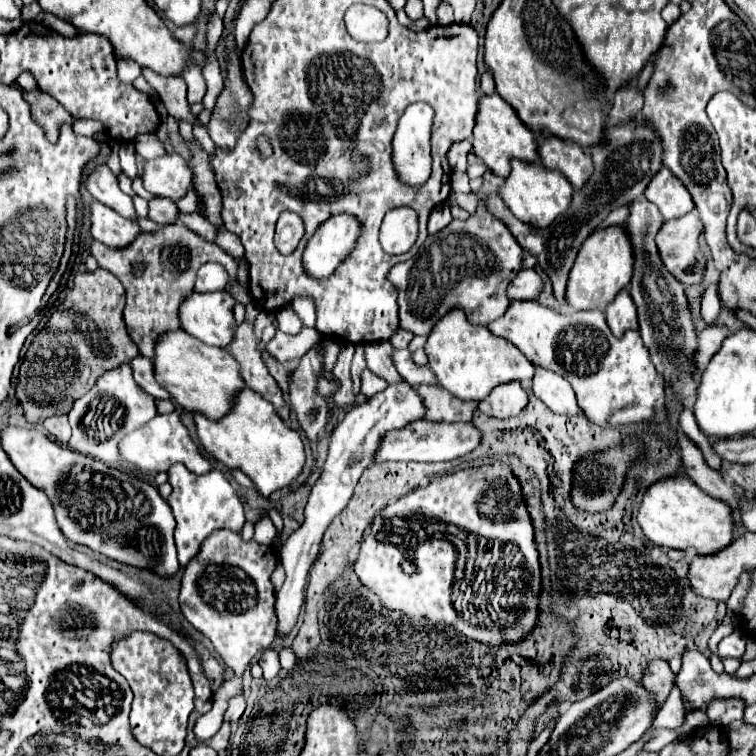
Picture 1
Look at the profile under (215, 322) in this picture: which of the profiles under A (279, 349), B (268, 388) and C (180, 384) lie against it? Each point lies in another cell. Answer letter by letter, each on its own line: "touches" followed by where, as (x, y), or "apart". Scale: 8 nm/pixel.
A: apart
B: touches (234, 336)
C: touches (201, 340)

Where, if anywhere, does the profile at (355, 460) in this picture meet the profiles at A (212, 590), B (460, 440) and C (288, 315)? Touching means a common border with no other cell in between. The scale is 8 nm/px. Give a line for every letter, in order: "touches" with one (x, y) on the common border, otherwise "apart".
A: touches (274, 613)
B: touches (392, 430)
C: apart

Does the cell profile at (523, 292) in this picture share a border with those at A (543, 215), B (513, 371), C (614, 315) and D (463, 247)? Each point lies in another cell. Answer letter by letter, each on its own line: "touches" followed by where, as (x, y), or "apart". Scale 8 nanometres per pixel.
A: apart
B: apart
C: apart
D: touches (511, 283)

